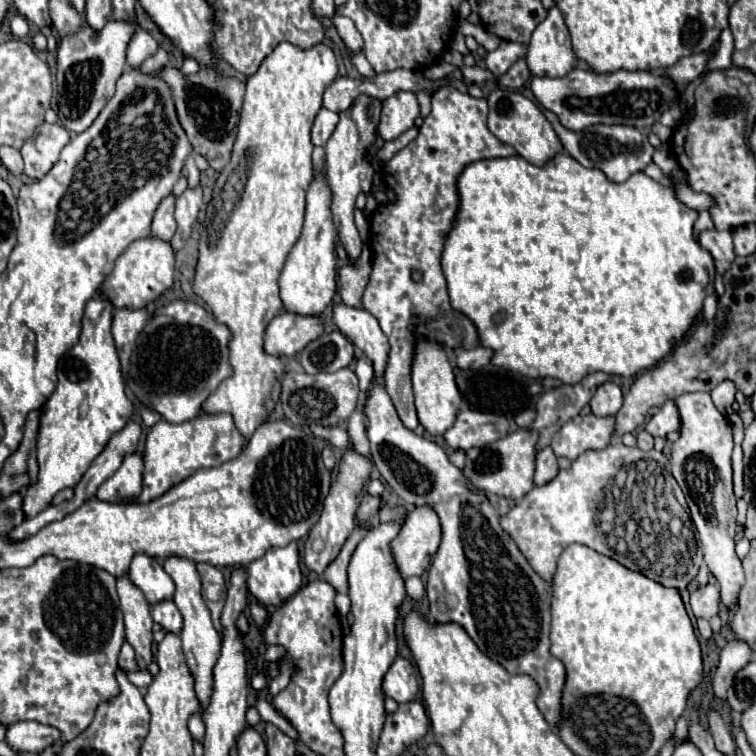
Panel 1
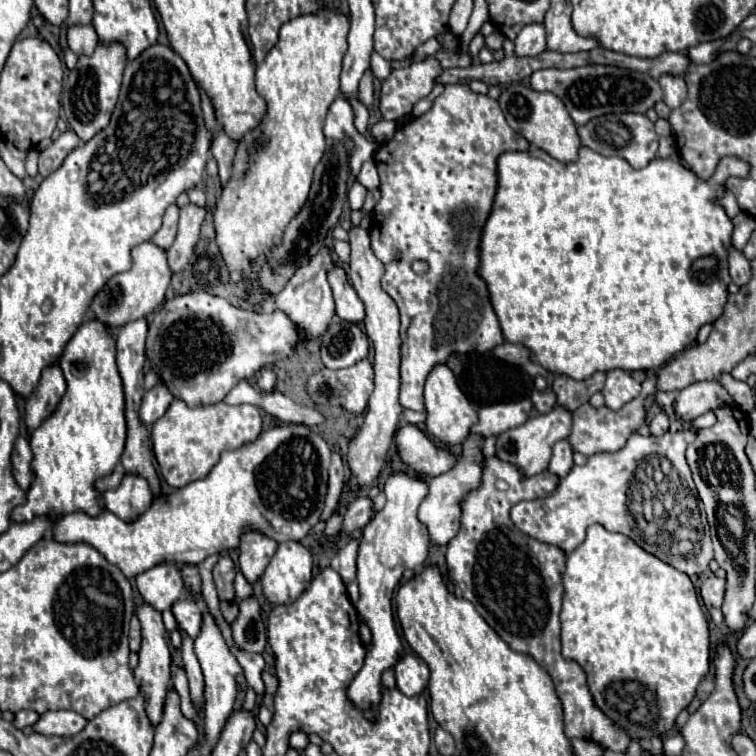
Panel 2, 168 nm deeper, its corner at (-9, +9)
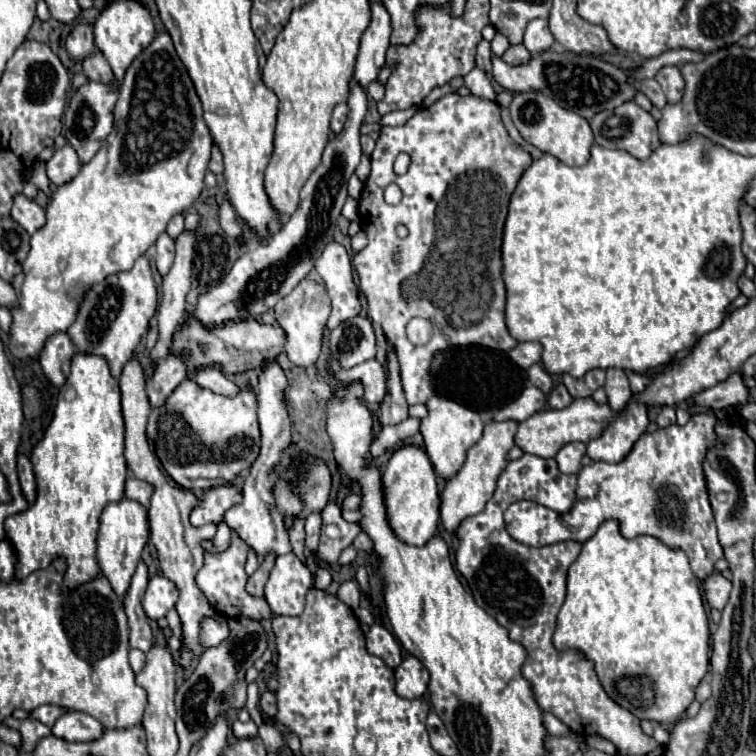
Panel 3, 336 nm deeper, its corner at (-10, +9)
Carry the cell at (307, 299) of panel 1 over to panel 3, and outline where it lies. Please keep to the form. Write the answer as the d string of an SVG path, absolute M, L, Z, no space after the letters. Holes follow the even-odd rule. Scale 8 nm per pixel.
M313 276L303 278L303 282L299 282L295 286L295 290L291 290L291 294L287 294L287 298L281 298L275 304L277 324L287 332L285 352L289 356L291 364L311 366L317 362L317 358L321 356L321 346L323 346L323 338L325 338L325 328L327 328L325 322L327 322L329 314L331 314L331 300L327 298L327 290L325 290L323 282Z

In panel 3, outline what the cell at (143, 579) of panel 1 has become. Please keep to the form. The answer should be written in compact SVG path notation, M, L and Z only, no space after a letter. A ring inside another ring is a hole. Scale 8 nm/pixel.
M153 576L143 596L143 610L149 618L159 620L171 608L175 608L177 598L179 598L179 590L173 582L167 582L167 578L163 576Z

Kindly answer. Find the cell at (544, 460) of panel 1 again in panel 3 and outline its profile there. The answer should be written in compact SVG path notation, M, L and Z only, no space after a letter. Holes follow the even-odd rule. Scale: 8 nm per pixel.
M571 442L571 444L565 444L555 460L557 460L557 466L563 474L577 474L581 470L581 458L585 454L585 444L583 442Z

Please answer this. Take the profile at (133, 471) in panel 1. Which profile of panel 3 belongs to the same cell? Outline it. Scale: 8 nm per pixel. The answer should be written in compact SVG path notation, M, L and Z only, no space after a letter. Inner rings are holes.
M123 498L119 502L111 502L105 506L101 514L101 526L99 526L99 538L97 538L97 562L103 574L109 578L113 590L123 598L131 576L139 564L141 550L149 538L149 526L147 526L147 508L139 504L137 500Z

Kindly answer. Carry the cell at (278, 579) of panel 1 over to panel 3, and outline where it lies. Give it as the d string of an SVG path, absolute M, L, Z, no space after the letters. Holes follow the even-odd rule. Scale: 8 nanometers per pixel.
M289 552L275 558L275 566L265 584L265 600L273 614L299 616L311 586L313 574L293 552Z

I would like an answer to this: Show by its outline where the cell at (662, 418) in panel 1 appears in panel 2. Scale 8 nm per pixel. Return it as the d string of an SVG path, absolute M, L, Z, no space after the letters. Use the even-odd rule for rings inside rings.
M696 382L676 396L676 416L694 420L718 406L734 406L732 396L718 382Z

